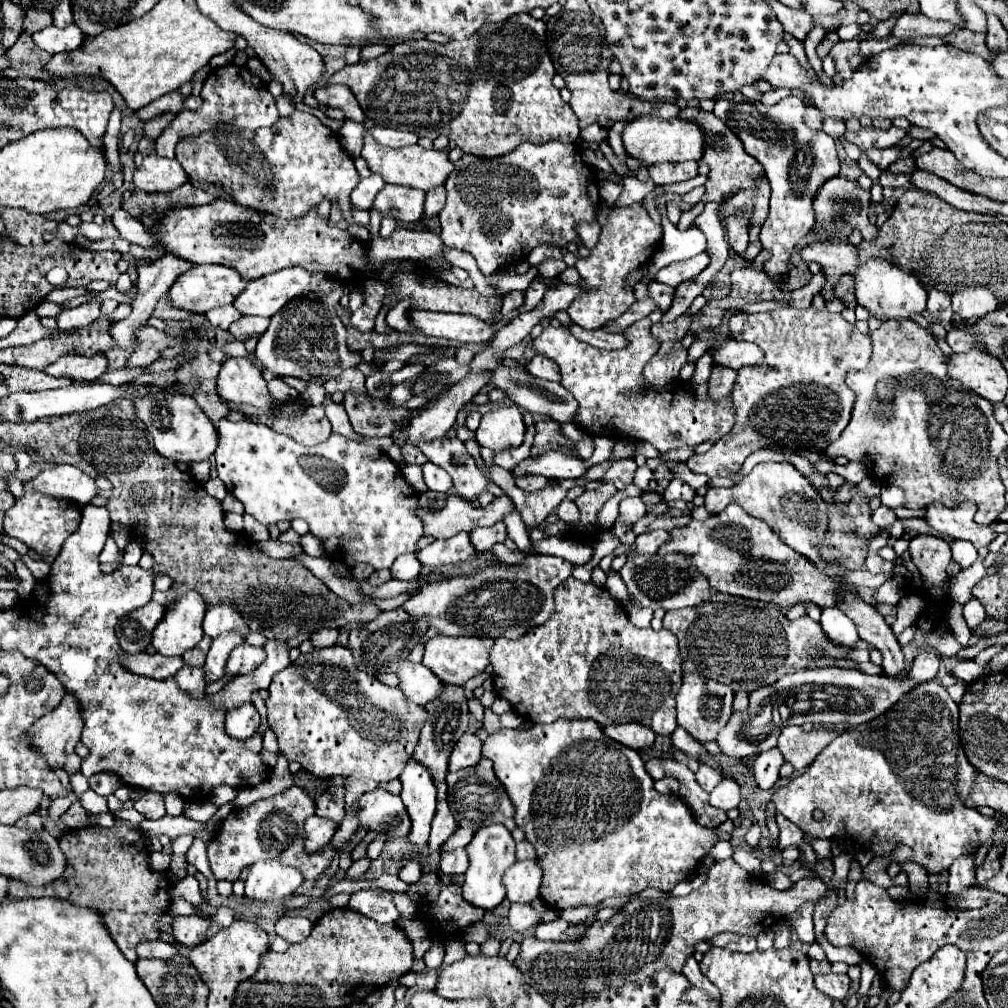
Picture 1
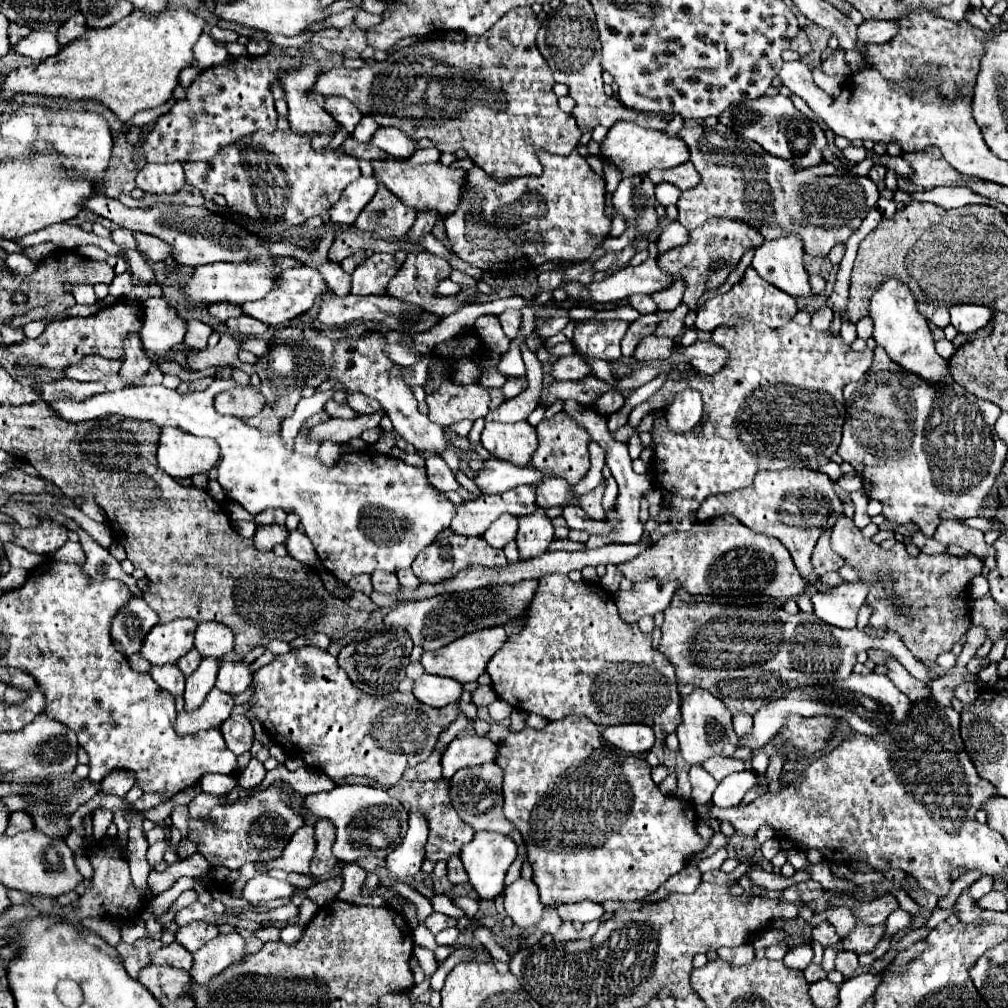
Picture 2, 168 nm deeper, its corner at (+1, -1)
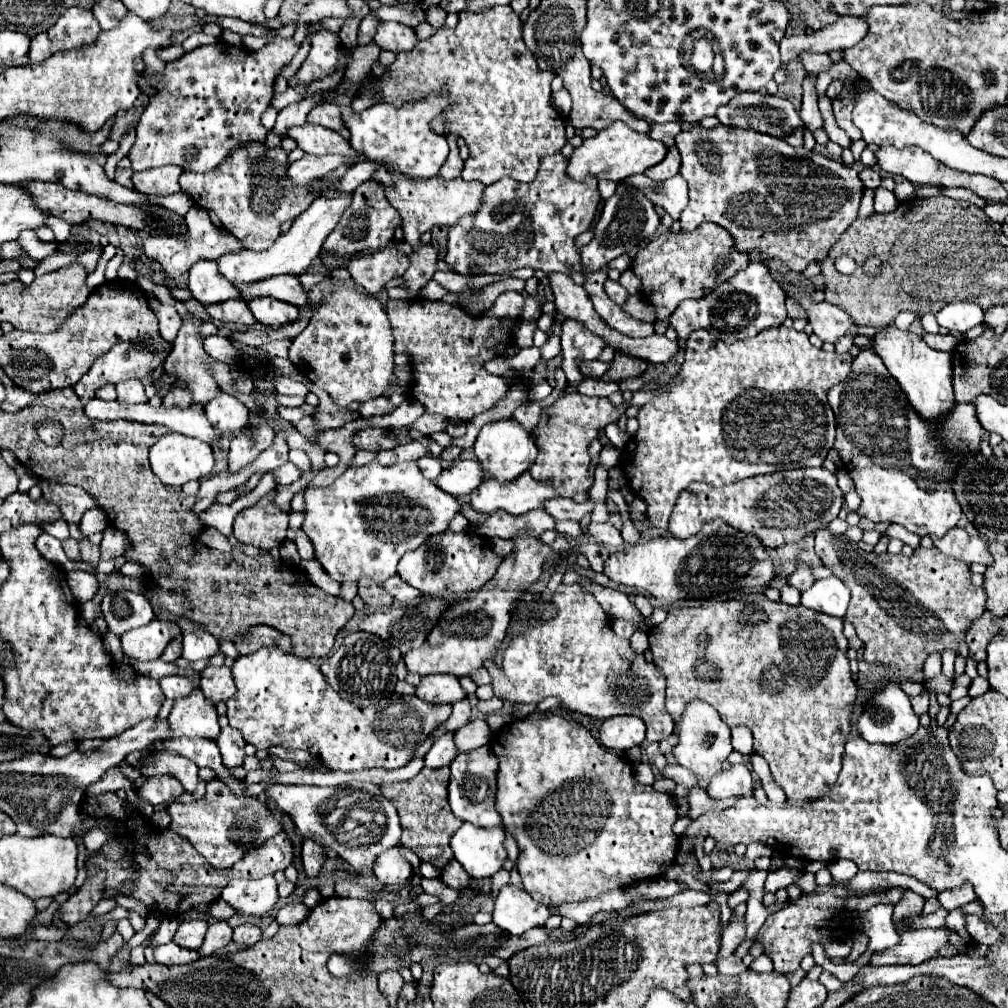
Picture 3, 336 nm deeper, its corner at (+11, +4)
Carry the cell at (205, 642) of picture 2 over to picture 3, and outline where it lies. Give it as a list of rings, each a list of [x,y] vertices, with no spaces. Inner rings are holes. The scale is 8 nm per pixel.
[[[208,632],[184,634],[182,658],[186,658],[188,662],[196,662],[196,660],[208,660],[214,654],[218,654],[218,640],[212,634]]]

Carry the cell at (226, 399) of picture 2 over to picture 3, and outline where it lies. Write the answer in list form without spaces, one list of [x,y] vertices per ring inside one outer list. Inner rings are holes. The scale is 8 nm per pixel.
[[[220,392],[218,398],[206,404],[206,418],[222,432],[222,436],[230,438],[248,426],[248,408],[234,396]]]

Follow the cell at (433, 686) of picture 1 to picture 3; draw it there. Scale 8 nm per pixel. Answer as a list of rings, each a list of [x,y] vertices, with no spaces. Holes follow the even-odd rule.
[[[424,676],[420,686],[416,688],[416,696],[430,704],[454,704],[466,698],[464,688],[460,686],[456,676]]]

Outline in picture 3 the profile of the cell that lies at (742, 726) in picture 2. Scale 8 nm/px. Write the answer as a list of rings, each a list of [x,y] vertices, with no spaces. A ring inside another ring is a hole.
[[[746,726],[732,730],[732,748],[740,754],[752,754],[752,732]]]

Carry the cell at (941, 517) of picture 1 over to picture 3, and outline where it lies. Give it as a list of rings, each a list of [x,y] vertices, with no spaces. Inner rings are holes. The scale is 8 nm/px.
[[[958,526],[946,532],[946,536],[942,538],[932,536],[932,542],[946,556],[962,560],[966,564],[990,566],[994,562],[992,554],[988,552],[988,542],[982,540],[980,536],[970,536],[964,528],[958,528]]]

